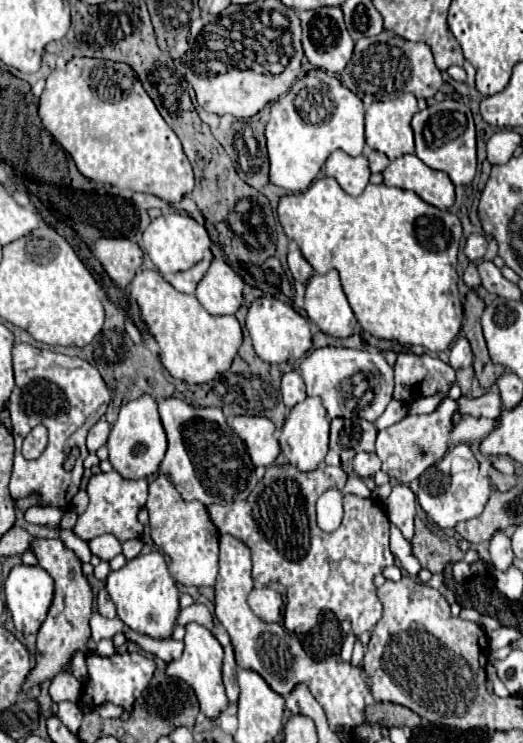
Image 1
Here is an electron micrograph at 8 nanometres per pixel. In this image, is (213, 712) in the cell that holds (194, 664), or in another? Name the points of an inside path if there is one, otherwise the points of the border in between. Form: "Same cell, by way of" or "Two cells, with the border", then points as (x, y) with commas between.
Same cell, by way of (204, 688)

